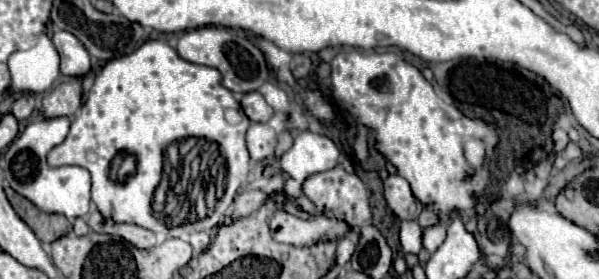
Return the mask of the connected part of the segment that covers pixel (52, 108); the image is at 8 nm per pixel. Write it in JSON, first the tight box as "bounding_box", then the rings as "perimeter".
{"bounding_box":[42,79,82,117],"perimeter":[[[66,79],[56,89],[44,95],[42,99],[46,117],[74,117],[74,113],[82,107],[82,83],[80,79]]]}

